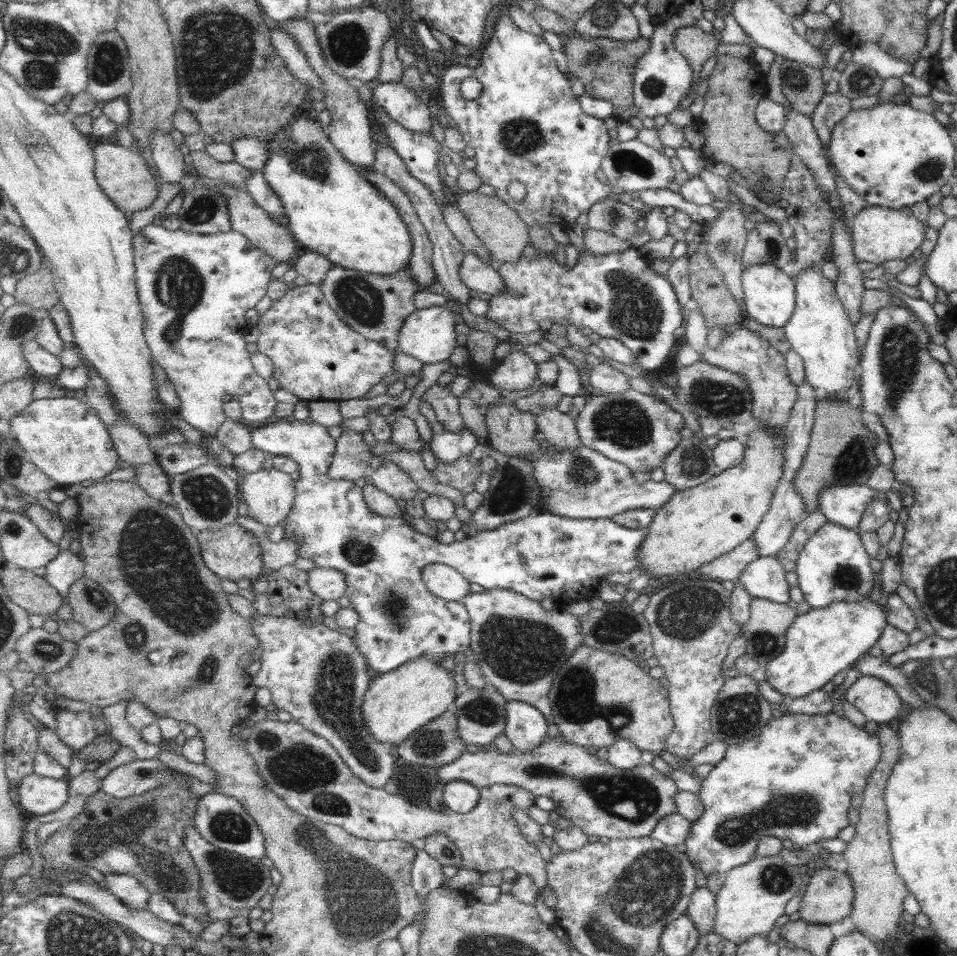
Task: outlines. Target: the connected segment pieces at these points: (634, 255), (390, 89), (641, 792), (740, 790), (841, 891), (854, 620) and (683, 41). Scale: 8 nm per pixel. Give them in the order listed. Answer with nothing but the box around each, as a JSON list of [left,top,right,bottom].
[[485,243,686,371],[371,83,435,133],[436,736,680,841],[684,713,881,877],[798,865,854,925],[764,594,886,698],[673,24,719,78]]

